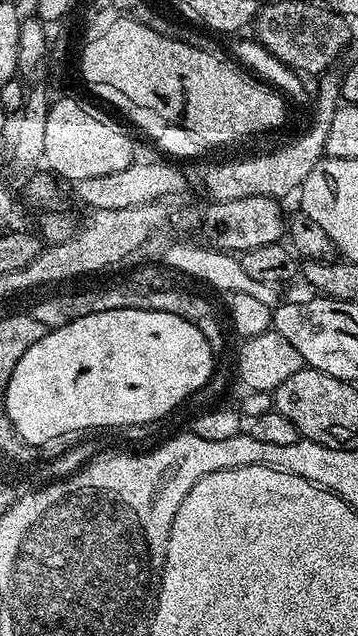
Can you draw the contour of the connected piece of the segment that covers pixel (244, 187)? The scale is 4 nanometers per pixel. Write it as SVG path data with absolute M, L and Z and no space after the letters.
M325 72L319 81L320 98L316 101L316 122L309 127L308 133L273 153L260 153L257 157L244 157L241 161L224 161L221 165L210 166L204 173L204 189L212 201L246 199L250 195L284 199L287 193L295 194L299 190L306 175L310 175L321 157L325 156L326 135L330 135L330 122L334 119L340 101L339 72Z

